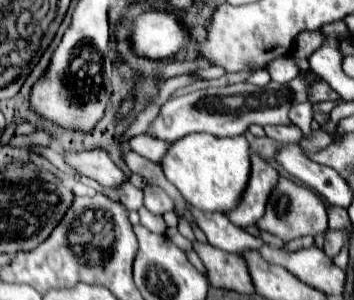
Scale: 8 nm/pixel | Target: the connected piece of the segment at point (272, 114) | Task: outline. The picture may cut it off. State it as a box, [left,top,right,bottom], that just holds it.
[148,71,312,141]

